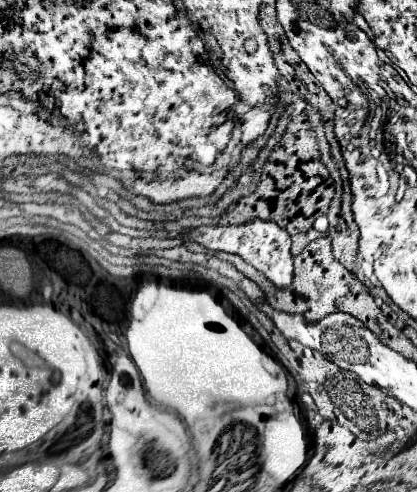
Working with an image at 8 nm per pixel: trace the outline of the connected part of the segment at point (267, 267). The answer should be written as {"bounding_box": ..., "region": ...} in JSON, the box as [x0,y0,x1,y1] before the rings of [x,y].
{"bounding_box":[197,219,293,287],"region":[[[253,219],[241,225],[203,225],[197,227],[197,243],[211,251],[225,251],[243,257],[249,265],[261,271],[277,287],[289,287],[293,281],[293,255],[291,255],[291,237],[277,223]]]}

